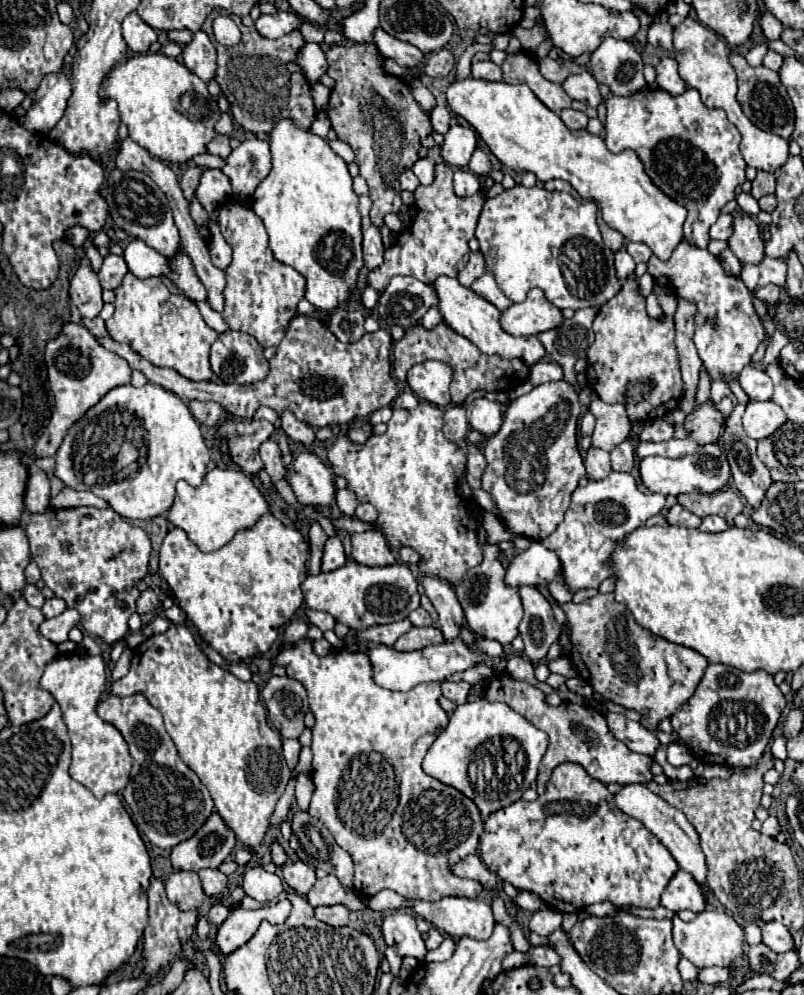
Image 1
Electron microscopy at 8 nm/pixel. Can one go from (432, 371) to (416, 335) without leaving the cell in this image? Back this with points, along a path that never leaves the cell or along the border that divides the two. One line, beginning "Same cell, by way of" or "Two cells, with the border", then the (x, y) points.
Two cells, with the border (406, 380), (408, 371), (415, 364), (421, 364), (421, 362), (426, 362), (427, 360), (441, 361), (447, 363), (447, 366), (452, 370), (450, 393)

